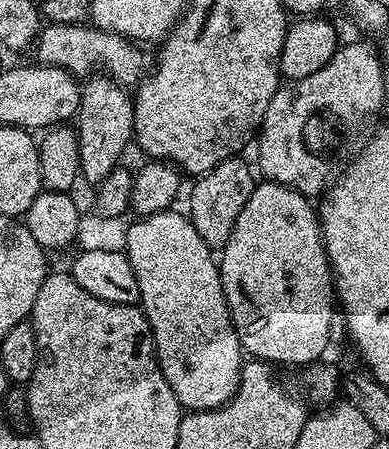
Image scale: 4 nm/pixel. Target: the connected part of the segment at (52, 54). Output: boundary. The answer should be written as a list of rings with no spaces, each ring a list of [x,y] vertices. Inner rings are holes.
[[[91,24],[81,26],[44,25],[40,29],[33,51],[40,63],[45,66],[56,66],[66,70],[72,76],[91,76],[101,68],[102,73],[118,82],[124,88],[138,87],[149,66],[149,58],[142,54],[140,47],[132,39],[122,38],[119,34],[109,34],[106,30]],[[99,66],[99,67],[95,67]],[[144,69],[144,70],[143,70]]]

